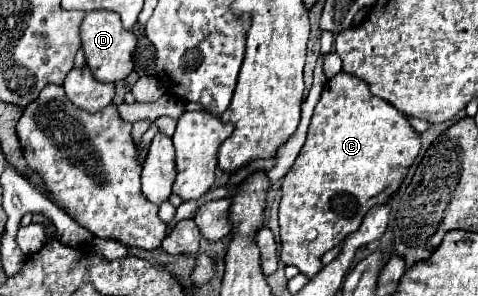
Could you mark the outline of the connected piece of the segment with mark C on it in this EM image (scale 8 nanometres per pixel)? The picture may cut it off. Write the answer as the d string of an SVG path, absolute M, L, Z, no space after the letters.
M339 72L327 80L323 94L315 106L307 140L283 178L281 202L279 202L279 226L281 226L281 260L293 264L305 276L315 276L321 270L321 254L339 246L339 242L355 232L369 208L387 202L395 194L407 174L407 168L415 160L421 144L417 132L409 126L407 118L389 102L371 94L369 84L353 74Z

